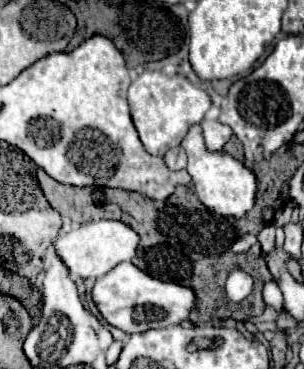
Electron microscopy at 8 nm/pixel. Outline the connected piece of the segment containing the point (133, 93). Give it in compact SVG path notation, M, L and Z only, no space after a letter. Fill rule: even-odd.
M187 36L176 54L170 54L160 61L143 64L143 72L130 84L128 102L130 102L132 120L138 128L144 148L150 154L164 156L170 148L178 146L182 138L186 136L188 128L192 124L198 124L204 118L210 104L214 104L212 94L220 98L218 104L223 104L222 98L226 98L229 88L237 81L233 76L204 83L193 71L188 60L188 53L189 37Z

